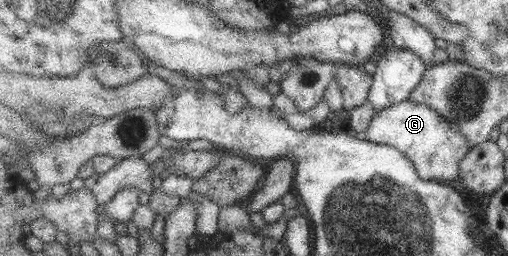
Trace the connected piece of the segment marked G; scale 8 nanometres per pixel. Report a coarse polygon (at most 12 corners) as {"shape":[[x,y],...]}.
{"shape":[[410,99],[364,139],[398,148],[422,179],[459,184],[468,138]]}

